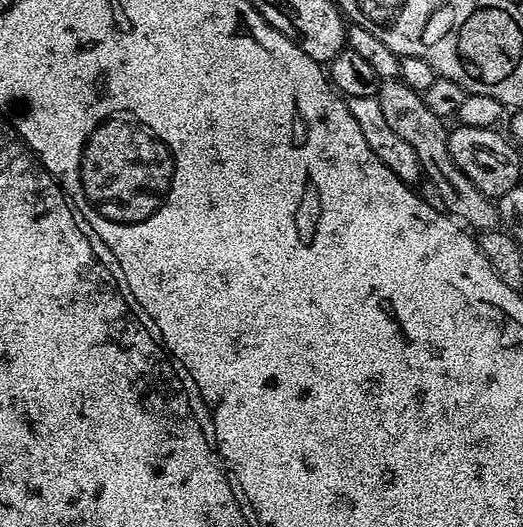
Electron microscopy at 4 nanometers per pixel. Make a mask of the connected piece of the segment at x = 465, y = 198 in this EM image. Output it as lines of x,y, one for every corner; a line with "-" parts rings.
399,78
384,79
378,85
376,98
379,100
379,108
382,109
390,129
411,145
419,156
422,175
427,182
429,178
430,184
441,193
440,205
454,219
460,220
474,231
496,231
499,226
496,201
486,198
483,192
479,192
479,188
475,188
475,184
471,184
471,180
467,180
467,176
463,176
463,172
459,172
459,168
451,160
449,130
444,119
435,116
426,107
424,97
418,91
407,88
405,82

